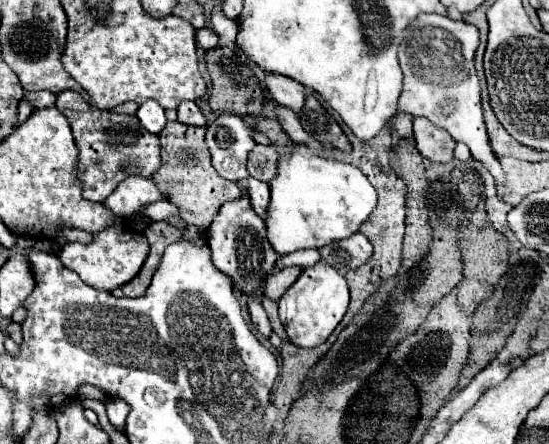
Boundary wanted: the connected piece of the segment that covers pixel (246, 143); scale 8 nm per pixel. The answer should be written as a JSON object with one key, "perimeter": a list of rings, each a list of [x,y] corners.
{"perimeter":[[[219,115],[209,127],[205,143],[211,153],[215,171],[229,181],[245,181],[247,173],[247,155],[253,149],[255,141],[251,139],[251,127],[247,127],[237,115]]]}

